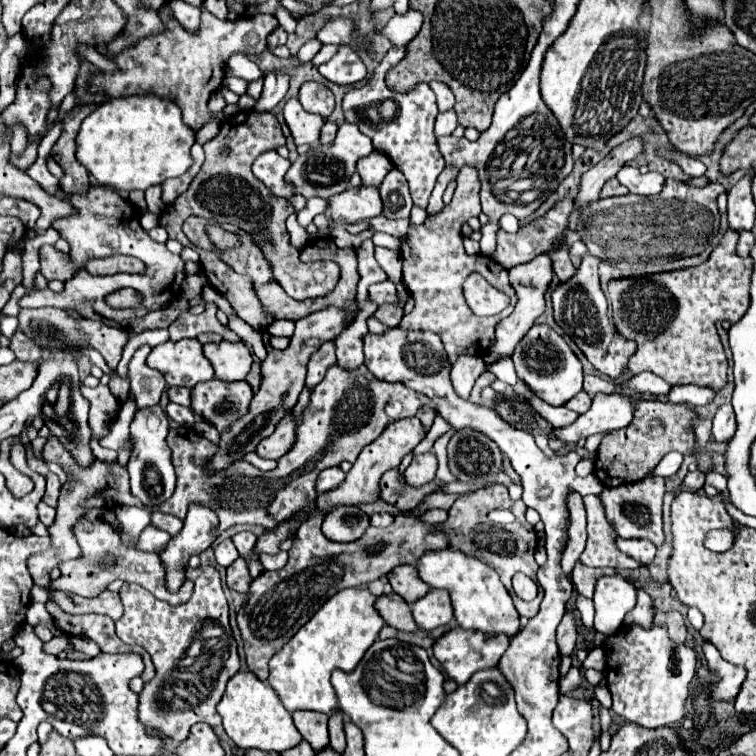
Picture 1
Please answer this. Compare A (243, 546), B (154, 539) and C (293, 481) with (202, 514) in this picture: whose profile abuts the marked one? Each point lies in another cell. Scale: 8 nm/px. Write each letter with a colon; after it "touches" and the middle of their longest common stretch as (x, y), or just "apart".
A: apart
B: touches (165, 546)
C: touches (209, 509)

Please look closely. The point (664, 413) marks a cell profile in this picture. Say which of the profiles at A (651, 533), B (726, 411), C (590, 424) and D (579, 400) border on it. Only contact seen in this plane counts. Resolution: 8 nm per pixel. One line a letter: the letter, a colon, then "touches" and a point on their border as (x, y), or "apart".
A: touches (627, 482)
B: apart
C: touches (629, 422)
D: apart

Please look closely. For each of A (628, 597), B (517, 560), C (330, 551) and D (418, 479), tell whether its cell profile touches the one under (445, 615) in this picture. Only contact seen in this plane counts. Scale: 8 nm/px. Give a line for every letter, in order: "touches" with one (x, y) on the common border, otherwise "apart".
A: apart
B: apart
C: apart
D: apart

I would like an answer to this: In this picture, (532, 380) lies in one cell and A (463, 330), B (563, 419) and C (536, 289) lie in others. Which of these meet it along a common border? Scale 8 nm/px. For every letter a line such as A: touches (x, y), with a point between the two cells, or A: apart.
A: apart
B: touches (549, 403)
C: touches (521, 339)

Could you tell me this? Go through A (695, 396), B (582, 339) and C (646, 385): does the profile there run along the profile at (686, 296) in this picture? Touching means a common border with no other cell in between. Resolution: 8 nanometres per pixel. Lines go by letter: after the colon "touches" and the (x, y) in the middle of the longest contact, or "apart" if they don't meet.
A: touches (694, 383)
B: touches (626, 338)
C: touches (654, 374)

